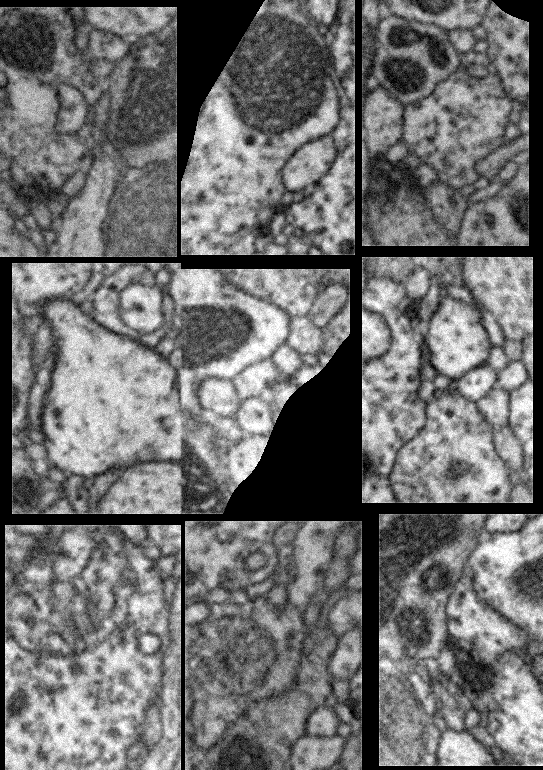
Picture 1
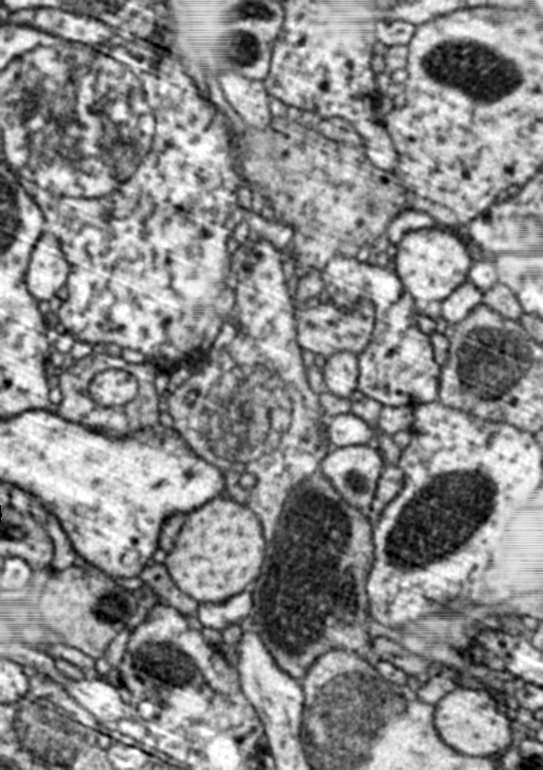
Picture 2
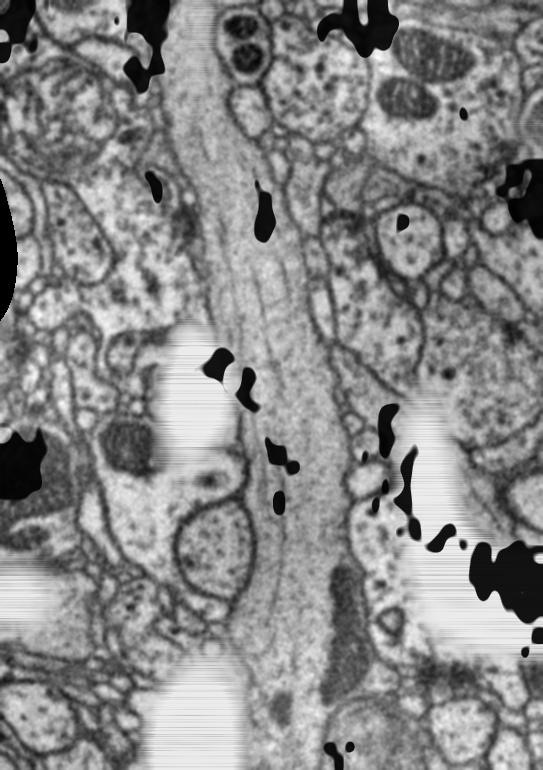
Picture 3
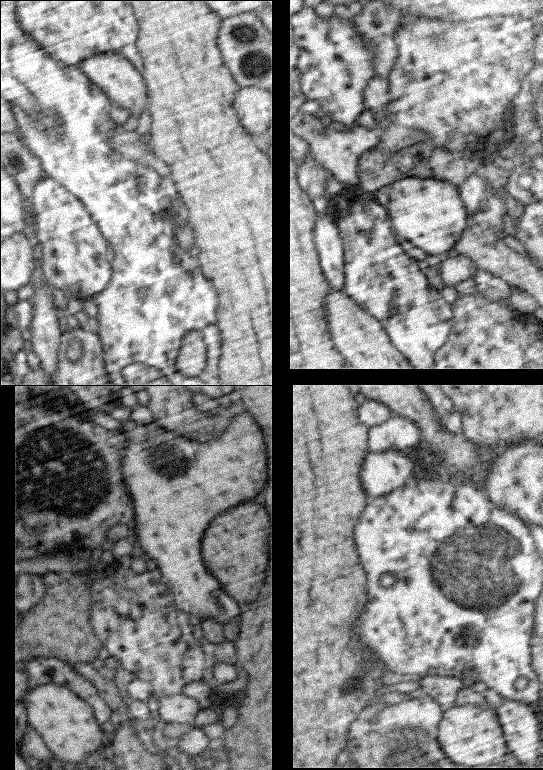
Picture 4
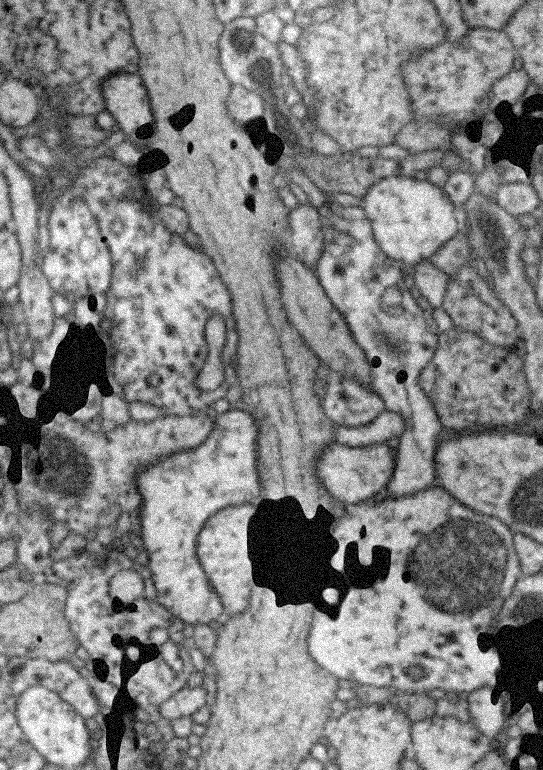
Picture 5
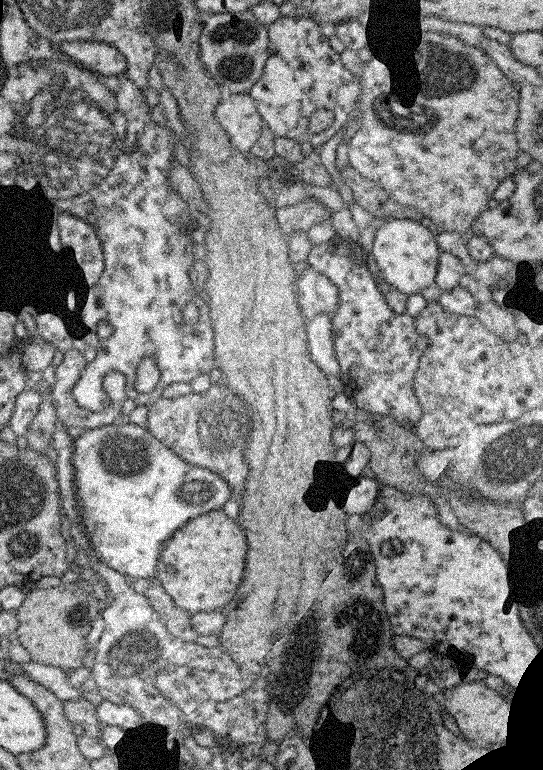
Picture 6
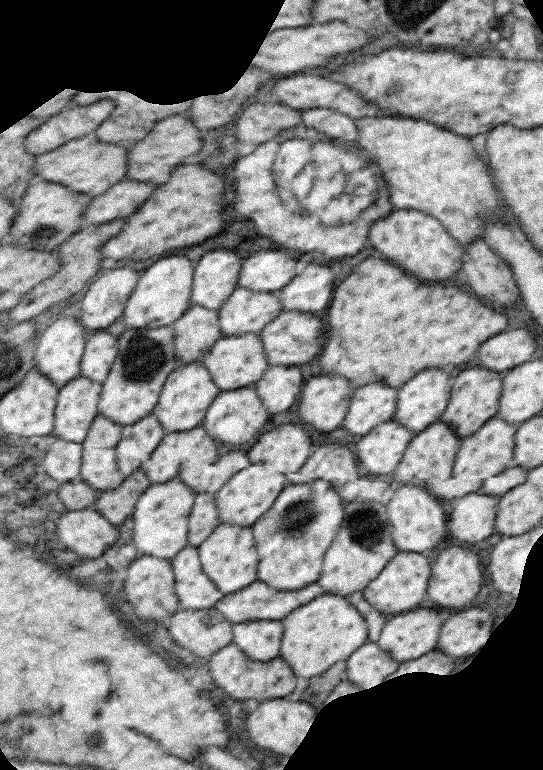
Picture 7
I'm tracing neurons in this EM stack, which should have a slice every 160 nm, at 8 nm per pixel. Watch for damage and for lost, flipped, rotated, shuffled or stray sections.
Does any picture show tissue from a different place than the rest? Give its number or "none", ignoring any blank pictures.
7

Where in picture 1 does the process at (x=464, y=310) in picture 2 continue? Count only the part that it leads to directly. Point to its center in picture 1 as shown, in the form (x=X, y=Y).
(x=477, y=382)

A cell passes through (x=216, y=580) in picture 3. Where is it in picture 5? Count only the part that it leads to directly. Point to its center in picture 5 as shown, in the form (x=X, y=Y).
(x=231, y=546)

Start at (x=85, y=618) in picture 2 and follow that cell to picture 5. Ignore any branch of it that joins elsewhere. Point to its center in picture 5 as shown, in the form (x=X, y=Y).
(x=35, y=627)

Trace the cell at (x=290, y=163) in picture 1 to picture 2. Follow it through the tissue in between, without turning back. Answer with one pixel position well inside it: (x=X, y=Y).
(x=47, y=271)

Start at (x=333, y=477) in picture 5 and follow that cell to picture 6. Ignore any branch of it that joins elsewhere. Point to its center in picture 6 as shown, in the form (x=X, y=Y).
(x=360, y=495)

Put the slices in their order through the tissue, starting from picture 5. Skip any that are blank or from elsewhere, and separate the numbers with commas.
5, 4, 3, 6, 1, 2

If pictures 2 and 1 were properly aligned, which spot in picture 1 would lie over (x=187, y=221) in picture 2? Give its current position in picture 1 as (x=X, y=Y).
(x=107, y=725)

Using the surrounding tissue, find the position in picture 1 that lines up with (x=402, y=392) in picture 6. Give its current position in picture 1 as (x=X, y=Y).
(x=383, y=442)

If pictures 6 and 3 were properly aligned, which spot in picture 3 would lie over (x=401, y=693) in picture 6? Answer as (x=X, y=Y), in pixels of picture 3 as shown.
(x=392, y=704)

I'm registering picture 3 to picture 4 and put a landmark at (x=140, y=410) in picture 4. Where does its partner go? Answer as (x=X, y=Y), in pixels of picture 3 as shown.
(x=126, y=410)

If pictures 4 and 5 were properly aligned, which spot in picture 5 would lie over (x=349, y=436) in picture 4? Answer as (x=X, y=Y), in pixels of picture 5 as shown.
(x=328, y=438)

